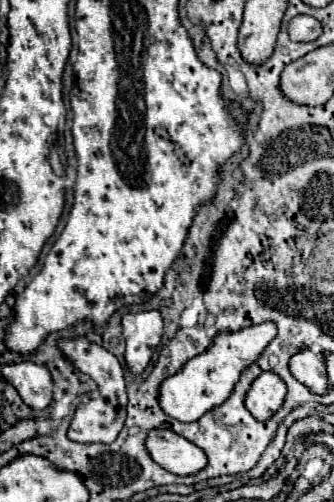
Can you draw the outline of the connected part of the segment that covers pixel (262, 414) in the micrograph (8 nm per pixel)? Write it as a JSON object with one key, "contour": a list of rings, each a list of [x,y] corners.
{"contour":[[[262,372],[246,392],[246,410],[256,420],[270,418],[284,402],[286,384],[274,372]]]}

